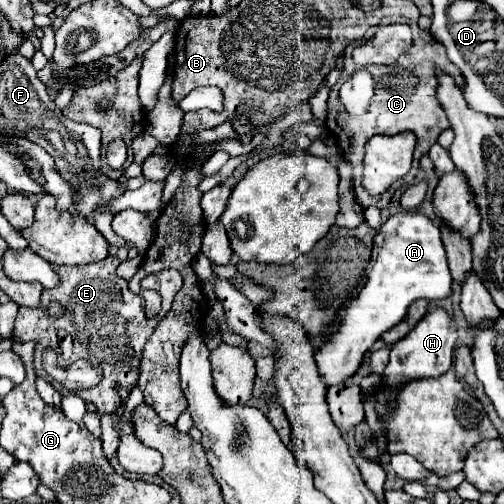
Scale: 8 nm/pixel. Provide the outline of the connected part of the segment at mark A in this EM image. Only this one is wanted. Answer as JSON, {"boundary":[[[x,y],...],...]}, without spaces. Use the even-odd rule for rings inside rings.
{"boundary":[[[396,213],[380,225],[374,237],[374,265],[360,295],[350,301],[340,327],[328,335],[330,345],[322,345],[314,355],[318,371],[326,385],[346,381],[362,363],[364,353],[376,339],[394,325],[398,325],[408,307],[416,299],[446,299],[452,293],[452,275],[448,269],[446,253],[440,241],[440,229],[420,213]]]}

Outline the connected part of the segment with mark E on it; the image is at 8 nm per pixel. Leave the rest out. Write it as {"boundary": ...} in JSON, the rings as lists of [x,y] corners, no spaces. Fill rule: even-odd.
{"boundary":[[[116,255],[106,257],[104,261],[76,265],[76,267],[56,267],[62,283],[54,289],[44,289],[40,307],[28,309],[20,307],[16,315],[14,337],[20,341],[36,341],[36,373],[52,383],[60,395],[70,395],[72,391],[64,389],[58,381],[54,381],[40,363],[40,353],[46,345],[58,345],[58,329],[66,329],[74,339],[74,357],[80,357],[102,369],[102,381],[94,389],[76,391],[76,395],[84,401],[92,401],[100,413],[112,413],[120,403],[118,389],[132,389],[138,385],[140,377],[140,357],[144,343],[154,333],[152,319],[144,315],[144,299],[128,289],[128,281],[116,275],[120,259]],[[50,301],[58,301],[64,307],[64,317],[50,321],[44,313]]]}

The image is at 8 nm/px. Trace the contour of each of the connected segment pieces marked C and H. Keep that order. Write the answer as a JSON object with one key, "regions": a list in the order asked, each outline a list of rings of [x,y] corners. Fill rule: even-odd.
{"regions":[[[[418,25],[414,29],[414,45],[412,49],[402,55],[396,65],[384,67],[384,65],[372,65],[368,67],[370,73],[376,79],[376,95],[372,97],[372,135],[394,135],[402,131],[412,131],[416,135],[416,159],[420,159],[424,153],[428,153],[428,147],[438,139],[438,135],[448,129],[448,117],[436,99],[438,89],[438,75],[436,71],[444,71],[454,77],[456,85],[464,89],[464,77],[460,71],[456,71],[456,65],[448,61],[448,55],[444,53],[444,45],[436,41],[428,31],[422,31]]],[[[434,307],[430,309],[424,319],[402,339],[398,341],[392,351],[390,351],[390,363],[386,365],[382,379],[388,385],[398,385],[408,379],[418,379],[418,377],[438,377],[446,373],[452,367],[452,357],[456,349],[456,337],[458,337],[458,327],[456,321],[442,309]]]]}

